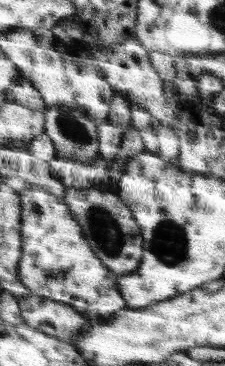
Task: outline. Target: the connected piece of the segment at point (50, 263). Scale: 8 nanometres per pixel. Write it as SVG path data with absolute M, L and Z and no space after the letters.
M26 189L19 196L22 257L17 272L20 283L32 294L74 307L96 324L114 319L116 314L128 309L117 277L94 255L64 200L42 189Z

